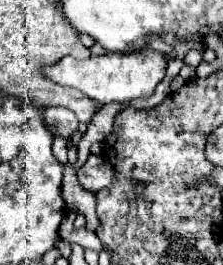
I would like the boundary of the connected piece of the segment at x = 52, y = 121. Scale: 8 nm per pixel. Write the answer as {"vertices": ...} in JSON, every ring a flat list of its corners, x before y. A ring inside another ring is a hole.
{"vertices":[[47,107,45,121,47,121,47,127,51,127,55,135,61,135,65,139,71,139,73,131,79,125,79,119,75,117,75,113,71,113,69,109,63,109,63,107]]}

